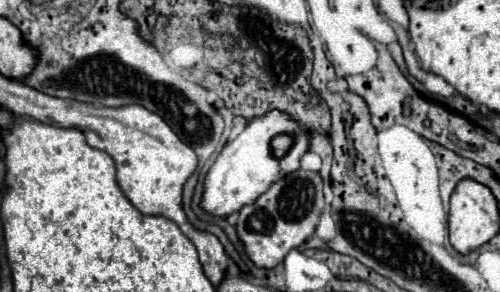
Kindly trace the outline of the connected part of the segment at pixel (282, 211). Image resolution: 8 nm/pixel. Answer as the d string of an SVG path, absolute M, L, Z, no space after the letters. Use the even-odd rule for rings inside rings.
M296 170L282 180L274 182L268 192L264 192L254 204L248 204L240 210L236 222L238 236L244 242L248 258L260 268L274 268L280 264L292 248L302 246L316 230L318 218L324 208L322 176L310 170Z

